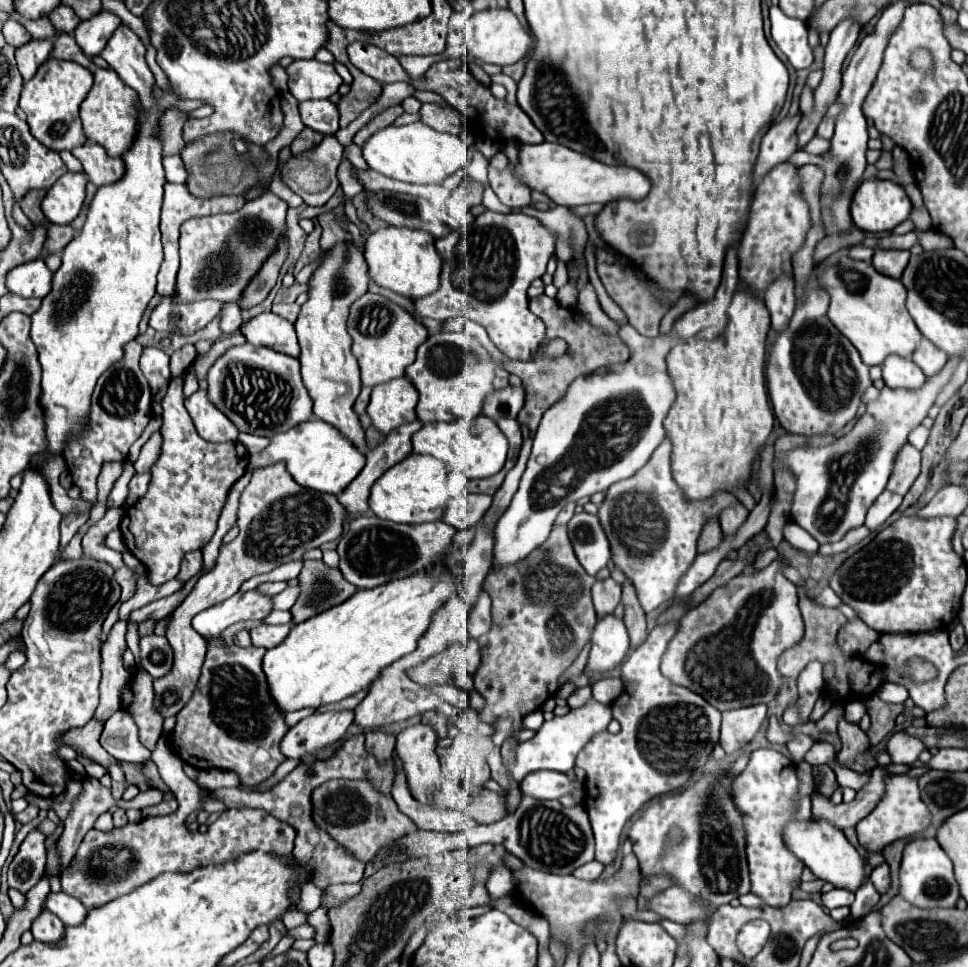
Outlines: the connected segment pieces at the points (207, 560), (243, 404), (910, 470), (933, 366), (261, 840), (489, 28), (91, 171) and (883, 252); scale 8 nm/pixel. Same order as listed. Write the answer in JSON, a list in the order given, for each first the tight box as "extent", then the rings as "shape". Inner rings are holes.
[{"extent":[203,537,221,571],"shape":[[[213,537],[213,539],[211,539],[211,543],[203,549],[203,569],[205,569],[205,571],[213,569],[213,563],[215,563],[215,559],[217,559],[219,547],[221,547],[221,539]]]},{"extent":[207,343,313,437],"shape":[[[251,343],[229,347],[207,373],[209,401],[243,433],[273,437],[313,417],[311,399],[301,381],[299,361]]]},{"extent":[887,443,921,495],"shape":[[[905,443],[901,451],[897,453],[897,459],[893,463],[893,473],[889,477],[887,489],[899,495],[905,495],[913,481],[917,479],[921,471],[921,451],[917,451],[913,445]]]},{"extent":[911,339,949,377],"shape":[[[921,339],[921,343],[917,345],[917,349],[913,351],[913,357],[911,357],[927,377],[931,377],[933,373],[939,373],[939,369],[943,369],[945,361],[949,359],[945,355],[945,351],[941,351],[939,347],[935,347],[933,343],[929,343],[927,339]]]},{"extent":[61,739,295,909],"shape":[[[163,739],[157,743],[155,751],[151,753],[151,759],[155,761],[163,781],[171,787],[175,799],[179,801],[179,811],[167,817],[147,817],[137,825],[125,825],[109,833],[91,829],[83,837],[81,847],[75,859],[71,861],[69,869],[61,875],[61,889],[67,895],[83,901],[87,909],[93,909],[113,901],[115,897],[131,893],[137,885],[161,873],[189,873],[197,867],[221,863],[249,851],[275,851],[285,857],[291,857],[293,839],[295,839],[291,825],[277,821],[273,815],[269,815],[263,809],[247,807],[247,809],[223,811],[225,803],[221,799],[215,799],[213,793],[203,795],[203,791],[196,783],[183,773],[183,761],[179,753]],[[193,811],[207,811],[207,813],[223,811],[223,813],[215,823],[211,823],[209,831],[203,835],[203,833],[189,833],[185,827],[187,813]]]},{"extent":[439,2,531,67],"shape":[[[469,2],[460,12],[451,16],[448,42],[453,45],[446,46],[444,53],[439,55],[439,60],[466,56],[468,63],[481,59],[485,63],[495,63],[503,67],[517,63],[529,53],[531,37],[511,9],[485,9],[479,13],[472,13],[471,10],[472,3]]]},{"extent":[71,143,123,187],"shape":[[[85,143],[75,147],[71,153],[83,163],[85,173],[95,187],[115,183],[123,177],[123,161],[119,157],[109,157],[97,143]]]},{"extent":[873,249,909,279],"shape":[[[877,249],[873,255],[873,267],[893,279],[899,279],[905,265],[909,261],[909,251],[897,251],[897,249]]]}]

